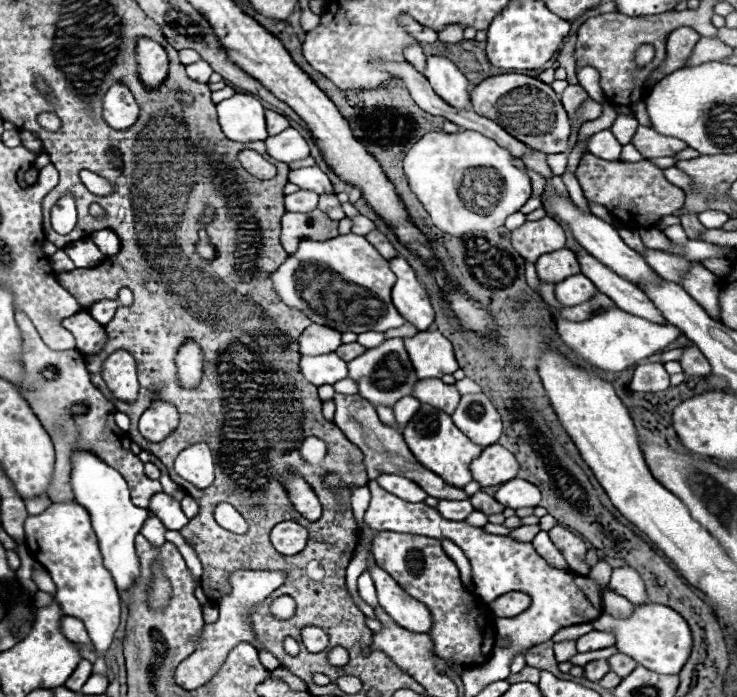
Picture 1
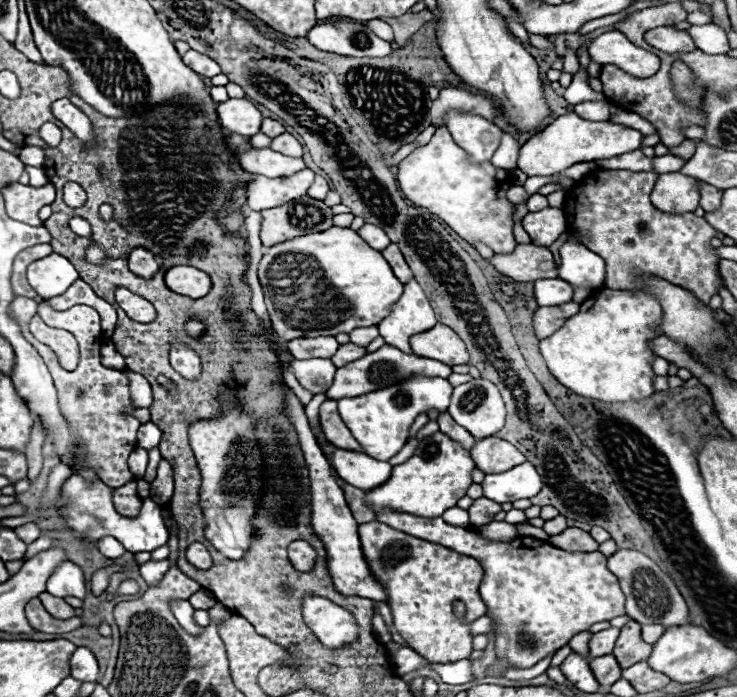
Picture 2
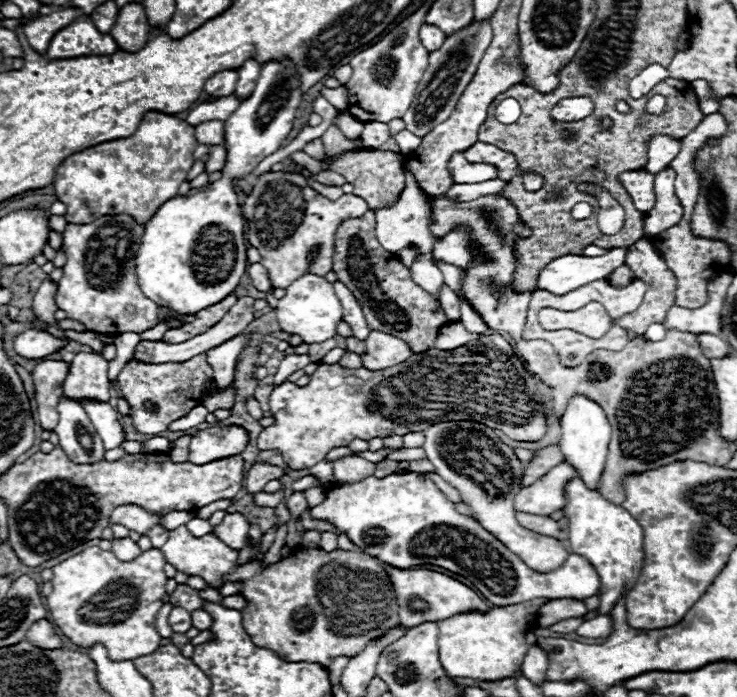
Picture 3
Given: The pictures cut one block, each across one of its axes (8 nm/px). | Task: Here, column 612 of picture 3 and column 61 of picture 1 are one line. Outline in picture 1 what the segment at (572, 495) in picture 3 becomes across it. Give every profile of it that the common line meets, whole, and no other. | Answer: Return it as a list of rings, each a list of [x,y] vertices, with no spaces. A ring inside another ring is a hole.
[[[52,504],[42,514],[28,516],[24,530],[30,554],[48,570],[58,588],[56,600],[64,614],[84,622],[98,652],[94,672],[104,674],[104,652],[108,650],[120,622],[120,598],[110,572],[102,564],[98,538],[92,530],[88,510],[80,504]]]

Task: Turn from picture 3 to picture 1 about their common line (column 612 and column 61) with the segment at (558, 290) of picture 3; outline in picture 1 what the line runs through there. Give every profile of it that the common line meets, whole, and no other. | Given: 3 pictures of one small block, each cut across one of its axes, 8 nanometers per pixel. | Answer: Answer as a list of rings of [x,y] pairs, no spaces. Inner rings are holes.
[[[58,249],[58,252],[54,256],[50,256],[50,262],[52,262],[52,268],[56,272],[62,272],[62,270],[74,270],[74,262],[64,254],[64,249]]]

